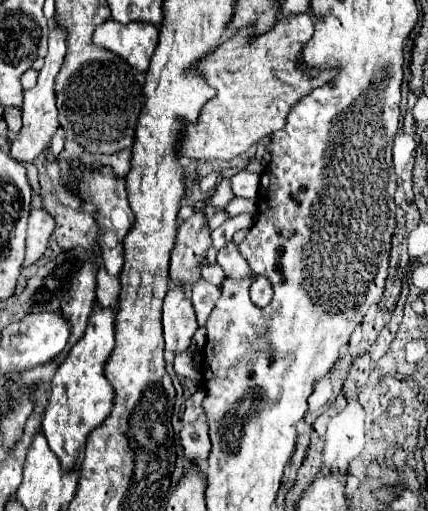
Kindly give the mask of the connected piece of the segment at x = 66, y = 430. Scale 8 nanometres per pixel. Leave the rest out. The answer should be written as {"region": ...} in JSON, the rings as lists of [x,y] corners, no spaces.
{"region":[[[95,304],[93,314],[89,316],[85,336],[71,348],[67,358],[57,368],[51,382],[49,406],[43,414],[43,436],[49,442],[49,448],[57,454],[63,470],[75,470],[81,460],[81,448],[85,446],[89,434],[99,428],[109,412],[113,410],[113,388],[103,376],[103,368],[115,348],[115,316],[109,308]]]}

